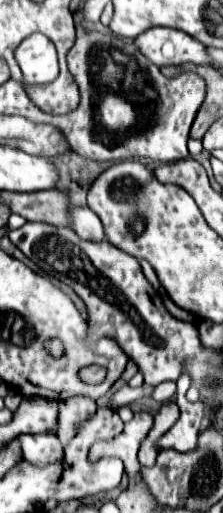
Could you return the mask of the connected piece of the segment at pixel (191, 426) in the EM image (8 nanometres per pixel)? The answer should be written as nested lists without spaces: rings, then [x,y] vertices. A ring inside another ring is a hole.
[[[182,373],[180,379],[176,381],[176,403],[180,407],[180,419],[176,421],[176,425],[172,425],[172,429],[168,429],[162,435],[162,445],[160,445],[162,449],[170,447],[176,451],[190,451],[192,447],[196,447],[196,439],[200,433],[202,421],[206,417],[206,411],[204,411],[202,401],[190,403],[186,399],[190,383],[192,383],[192,379],[188,373]]]

